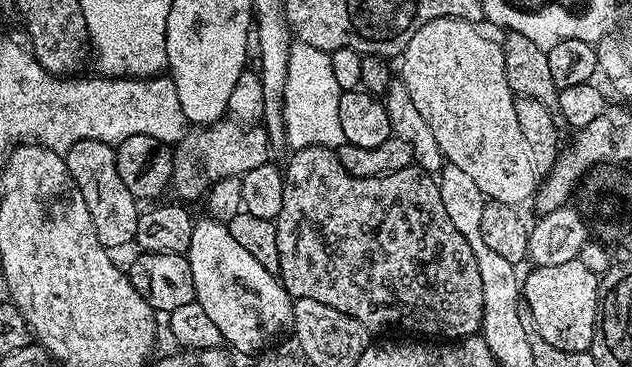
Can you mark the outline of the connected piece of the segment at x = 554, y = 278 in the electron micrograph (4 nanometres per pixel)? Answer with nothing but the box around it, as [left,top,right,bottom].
[522,258,602,351]

